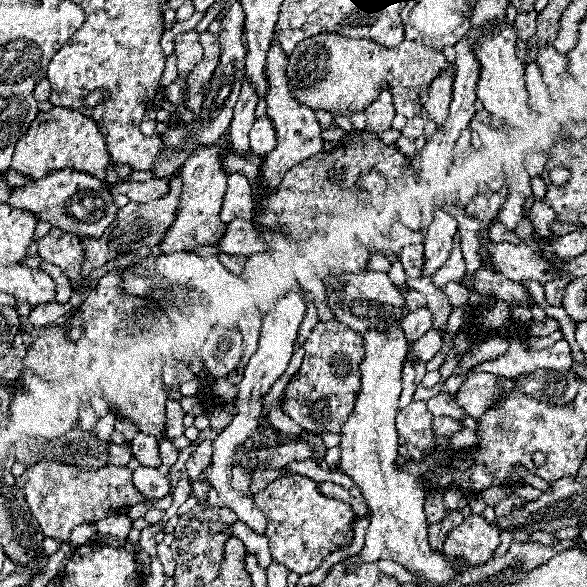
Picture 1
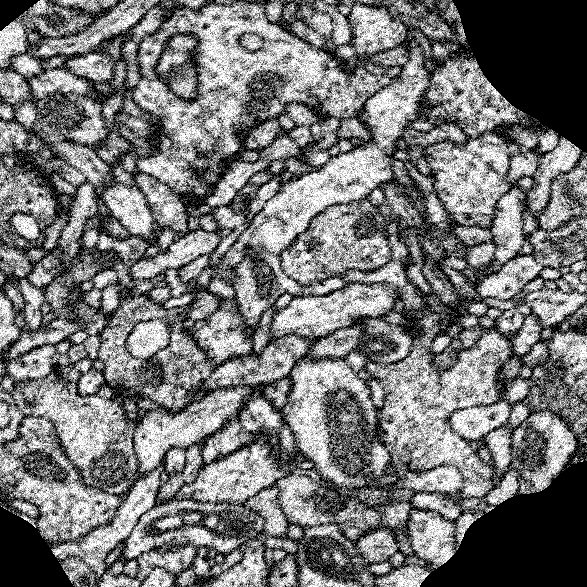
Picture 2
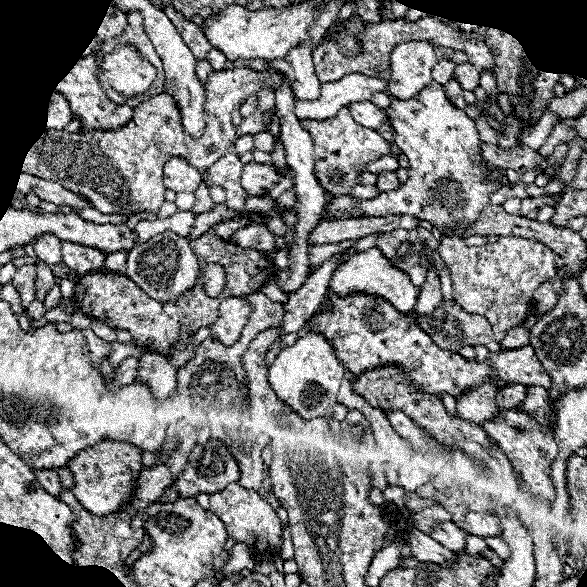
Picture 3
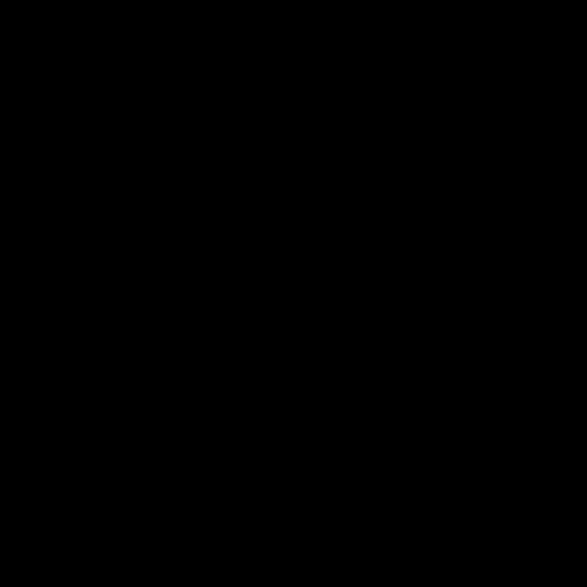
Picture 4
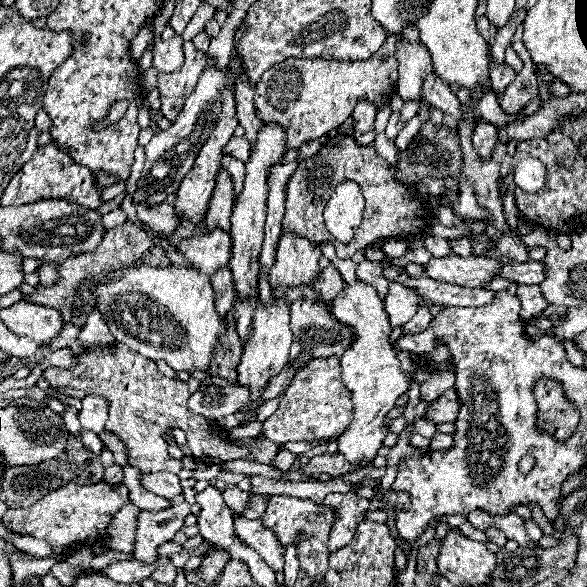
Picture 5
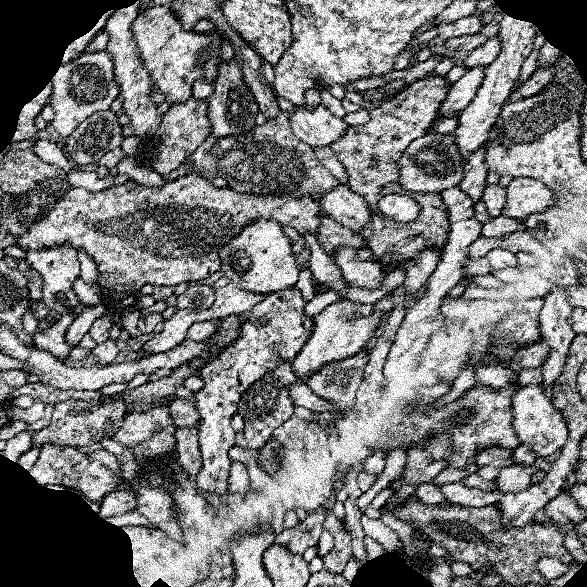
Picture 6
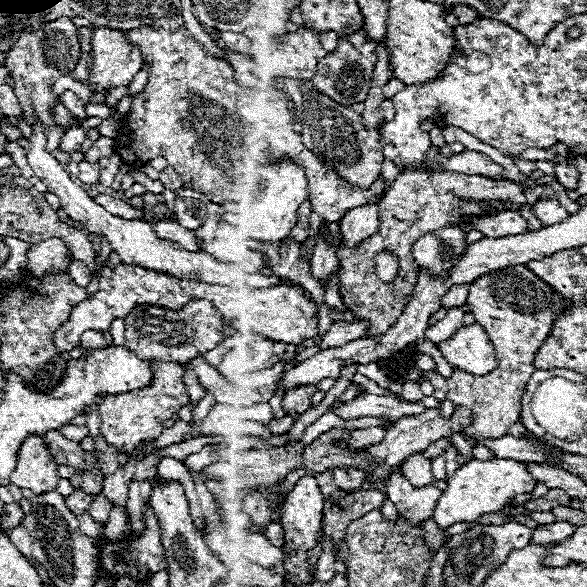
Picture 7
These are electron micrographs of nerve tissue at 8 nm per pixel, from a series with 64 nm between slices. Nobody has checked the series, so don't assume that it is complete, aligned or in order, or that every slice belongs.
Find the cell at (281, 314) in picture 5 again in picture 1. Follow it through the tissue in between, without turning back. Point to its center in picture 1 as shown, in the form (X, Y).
(280, 326)

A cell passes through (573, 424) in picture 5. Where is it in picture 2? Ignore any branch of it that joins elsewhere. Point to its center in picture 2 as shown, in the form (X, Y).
(177, 70)

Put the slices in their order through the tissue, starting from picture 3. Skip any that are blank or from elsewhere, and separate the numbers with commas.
3, 6, 7, 1, 2, 5

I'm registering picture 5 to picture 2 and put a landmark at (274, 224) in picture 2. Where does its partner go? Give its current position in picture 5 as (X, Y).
(374, 363)

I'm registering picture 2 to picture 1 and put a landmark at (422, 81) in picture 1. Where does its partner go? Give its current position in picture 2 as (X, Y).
(45, 377)

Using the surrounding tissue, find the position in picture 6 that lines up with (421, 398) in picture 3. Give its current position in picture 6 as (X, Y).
(212, 360)

